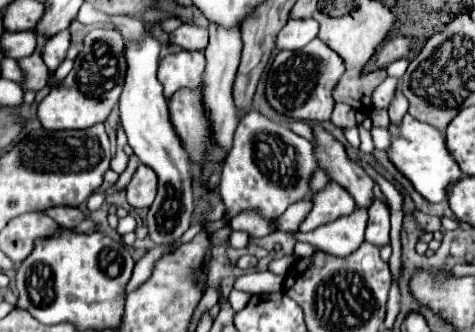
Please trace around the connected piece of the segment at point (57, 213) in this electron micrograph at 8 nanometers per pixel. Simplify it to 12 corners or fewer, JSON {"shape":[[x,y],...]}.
{"shape":[[53,207],[45,213],[61,227],[77,227],[83,213],[71,207]]}

